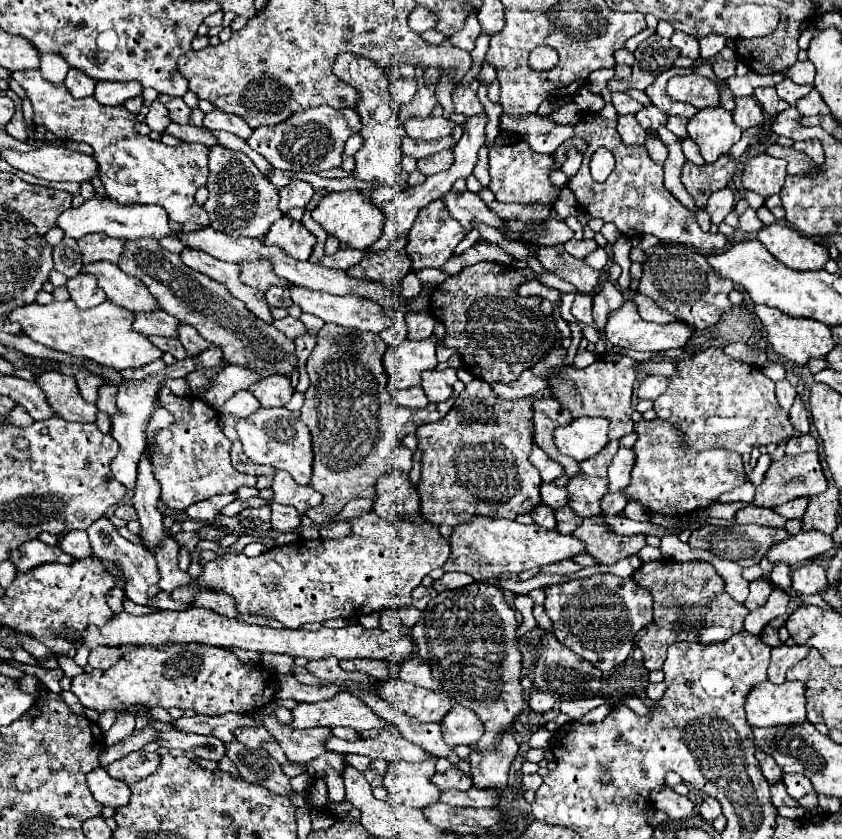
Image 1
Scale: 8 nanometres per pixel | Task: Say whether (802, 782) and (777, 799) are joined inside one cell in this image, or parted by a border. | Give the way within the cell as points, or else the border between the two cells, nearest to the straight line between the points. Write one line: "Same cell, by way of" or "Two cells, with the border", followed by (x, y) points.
Two cells, with the border (783, 783), (786, 792), (788, 792), (788, 794), (794, 800), (798, 801)

